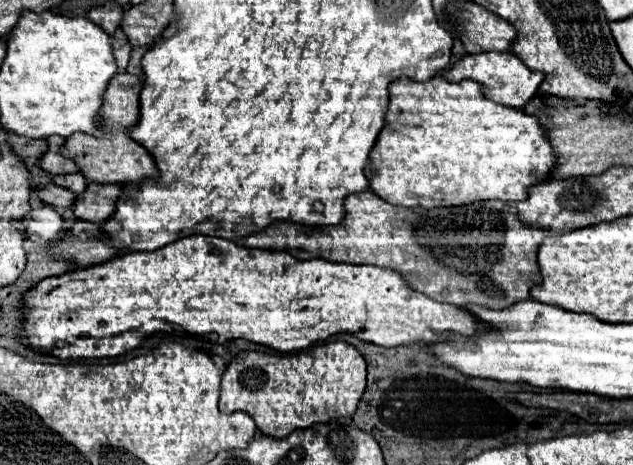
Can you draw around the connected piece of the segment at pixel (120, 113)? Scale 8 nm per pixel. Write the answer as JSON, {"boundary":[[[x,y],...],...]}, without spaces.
{"boundary":[[[118,73],[110,79],[104,95],[102,95],[102,107],[100,107],[100,137],[86,135],[86,133],[74,133],[66,139],[60,153],[80,167],[80,173],[98,183],[124,183],[124,181],[142,181],[146,177],[156,177],[156,163],[138,145],[134,139],[126,135],[126,131],[138,121],[140,113],[140,89],[142,81],[136,79],[136,75],[130,73]]]}

